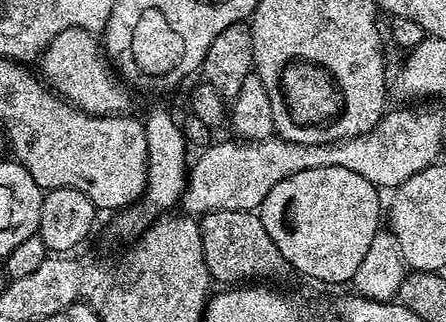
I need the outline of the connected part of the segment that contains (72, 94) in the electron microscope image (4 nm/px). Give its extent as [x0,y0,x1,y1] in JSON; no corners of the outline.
[39,28,130,114]

